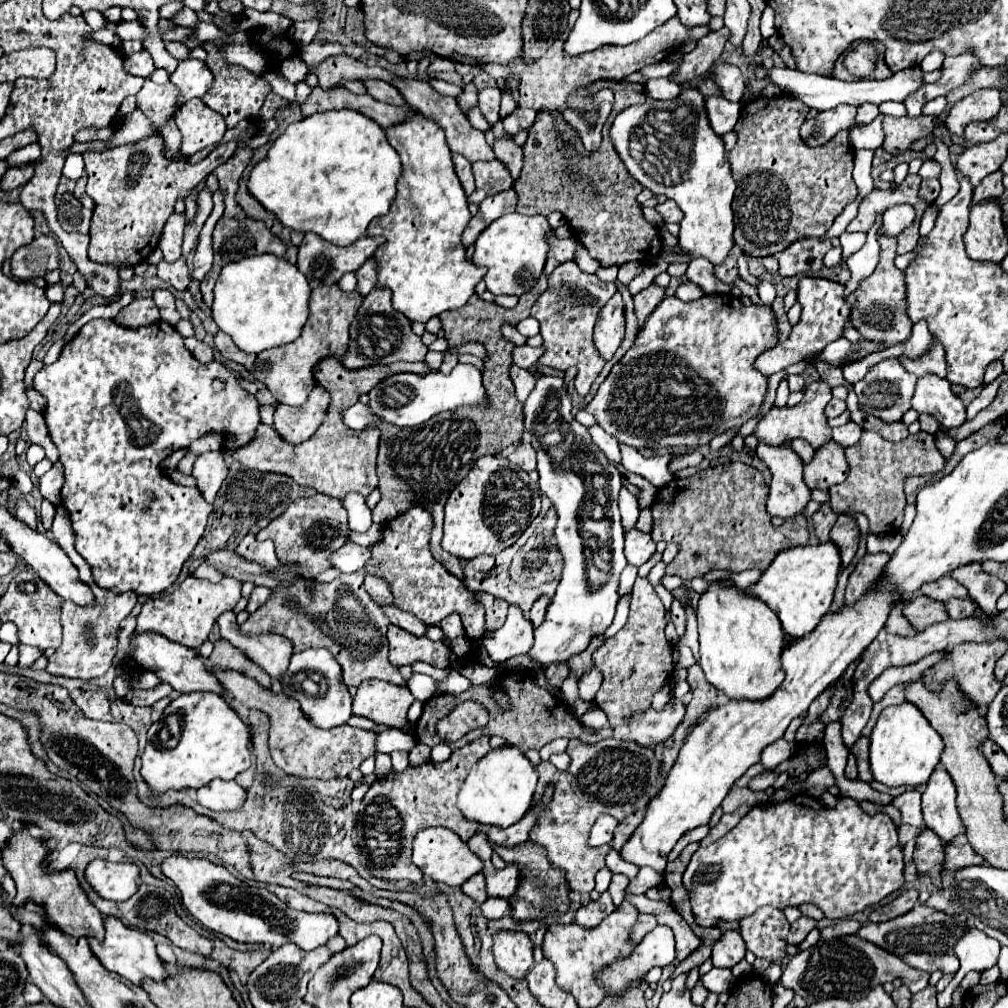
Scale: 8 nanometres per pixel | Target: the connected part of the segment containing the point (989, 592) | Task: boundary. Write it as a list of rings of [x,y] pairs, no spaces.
[[[977,562],[961,566],[959,570],[953,570],[951,576],[969,590],[971,598],[975,598],[975,602],[979,602],[979,606],[985,614],[989,614],[989,616],[997,614],[995,602],[1007,590],[1007,584],[1003,580],[999,580],[991,574],[985,574],[981,564],[977,564]]]

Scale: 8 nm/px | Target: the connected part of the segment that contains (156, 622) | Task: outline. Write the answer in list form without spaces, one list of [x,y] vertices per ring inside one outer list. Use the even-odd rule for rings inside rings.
[[[185,578],[175,588],[173,594],[153,596],[143,604],[141,614],[137,616],[135,632],[137,634],[157,632],[157,634],[169,638],[171,642],[183,644],[187,648],[197,648],[207,640],[217,618],[223,612],[233,610],[233,606],[239,602],[239,598],[241,598],[241,584],[235,582],[235,578],[223,578],[219,584],[213,584],[209,580],[199,580],[199,578]]]

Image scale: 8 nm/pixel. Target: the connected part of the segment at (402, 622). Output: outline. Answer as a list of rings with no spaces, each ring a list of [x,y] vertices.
[[[383,604],[381,608],[383,608],[383,612],[387,614],[387,618],[391,620],[391,624],[407,630],[407,632],[413,634],[413,636],[425,636],[425,634],[427,634],[427,624],[421,622],[419,618],[415,618],[413,614],[407,614],[407,612],[403,612],[403,610],[395,610],[393,604],[391,604],[391,606]]]

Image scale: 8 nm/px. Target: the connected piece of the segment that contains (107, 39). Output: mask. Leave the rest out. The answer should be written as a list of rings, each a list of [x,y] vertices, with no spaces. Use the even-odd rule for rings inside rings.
[[[110,29],[102,30],[90,30],[86,35],[85,39],[92,40],[95,42],[103,43],[106,45],[111,45],[118,47],[121,45],[121,40],[117,38],[114,32]]]

